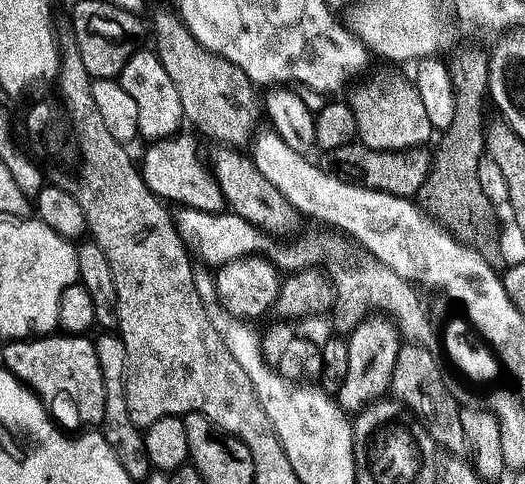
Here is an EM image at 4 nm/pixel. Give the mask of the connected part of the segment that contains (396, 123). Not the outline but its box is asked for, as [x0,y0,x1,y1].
[351,84,435,153]

